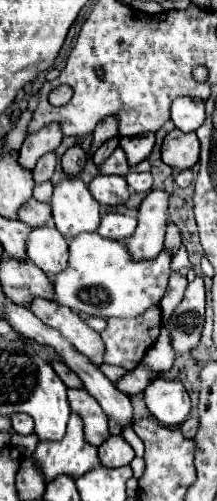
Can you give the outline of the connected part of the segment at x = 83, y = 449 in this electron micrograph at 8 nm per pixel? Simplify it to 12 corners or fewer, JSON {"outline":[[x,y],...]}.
{"outline":[[70,414],[62,440],[38,444],[46,482],[78,478],[100,464],[82,418]]}

